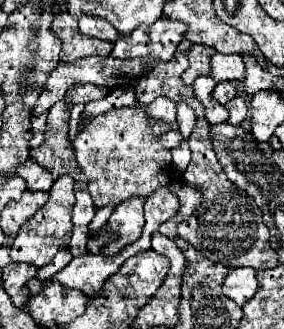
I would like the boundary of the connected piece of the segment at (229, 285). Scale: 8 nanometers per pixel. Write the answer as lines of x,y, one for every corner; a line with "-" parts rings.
251,268
233,270
223,282
223,294
227,298
231,298
233,302
237,302
239,306
243,306
247,300
251,300
257,290
259,290
257,270
251,270

